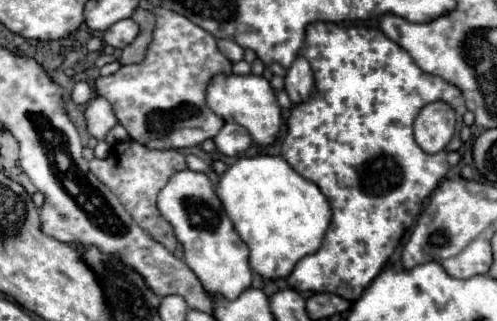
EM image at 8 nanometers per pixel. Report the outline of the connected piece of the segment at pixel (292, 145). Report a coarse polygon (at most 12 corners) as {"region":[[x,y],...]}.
{"region":[[369,26],[307,28],[315,90],[281,156],[331,224],[287,282],[349,302],[447,152],[413,122],[461,92]]}

